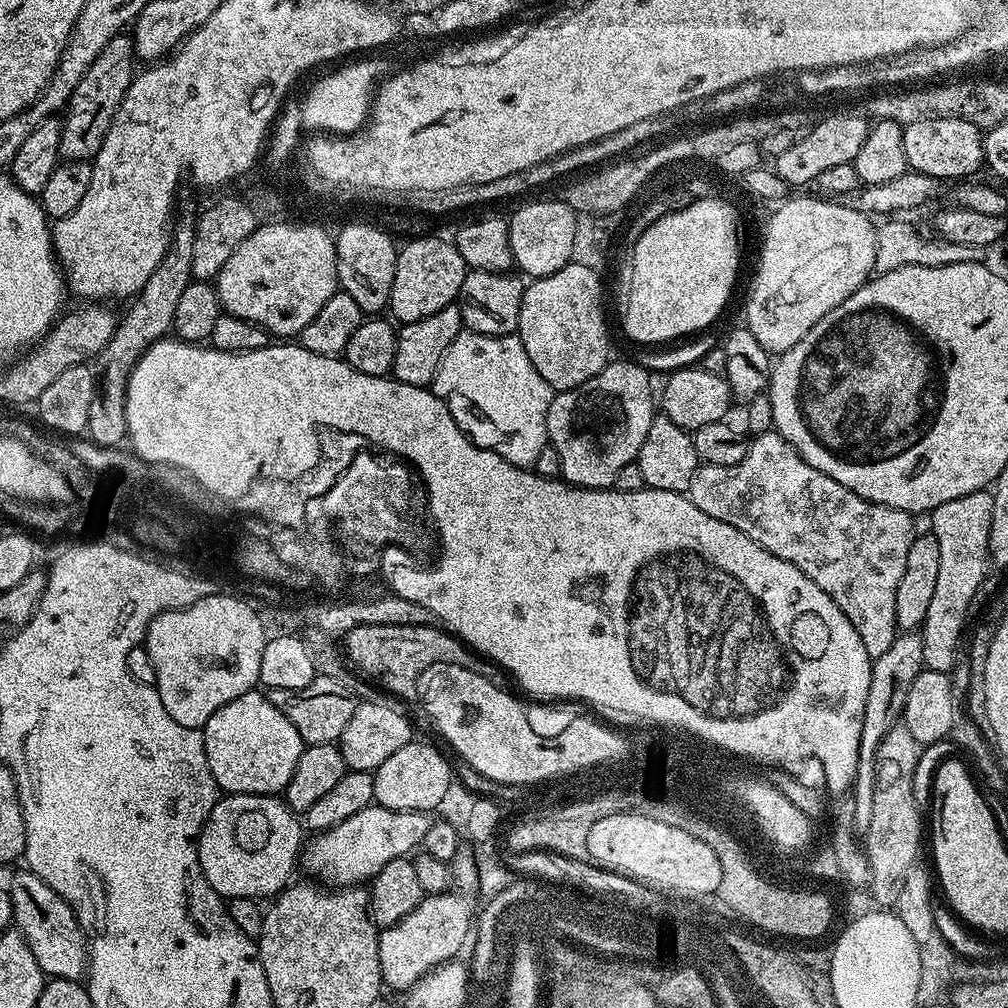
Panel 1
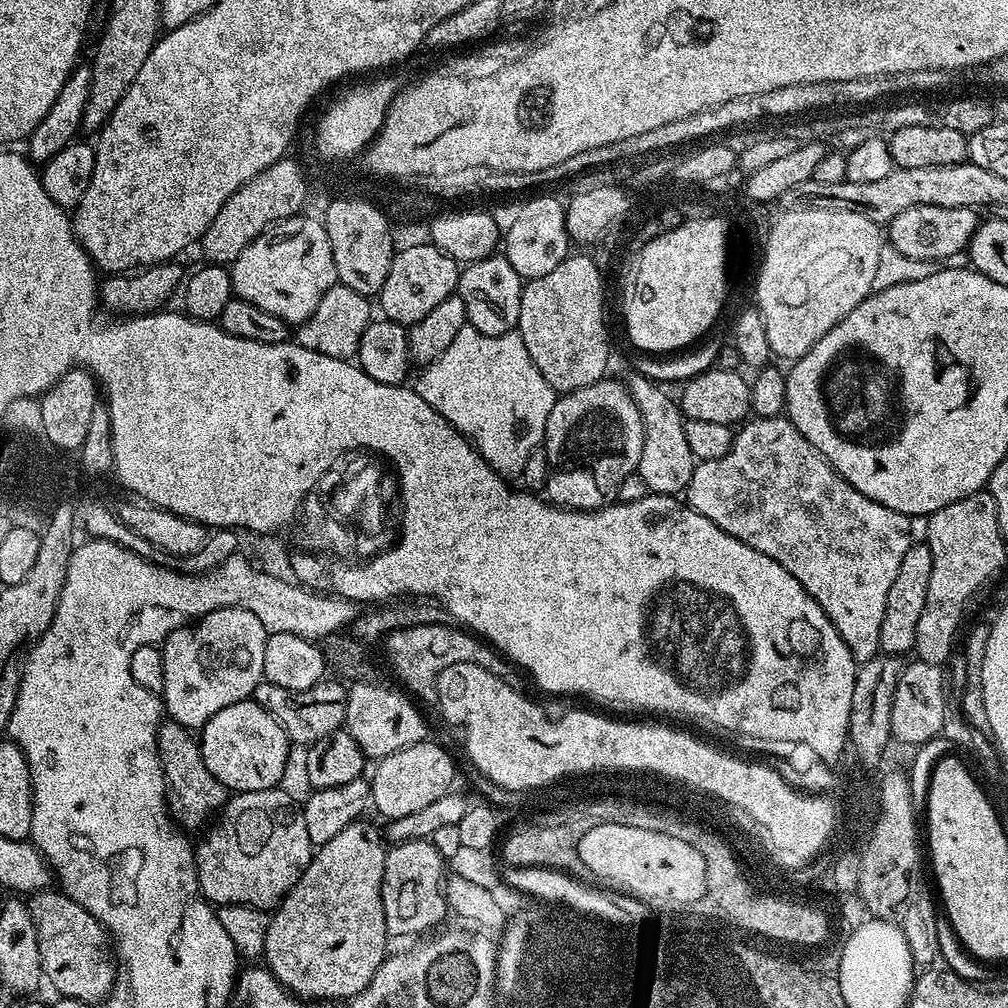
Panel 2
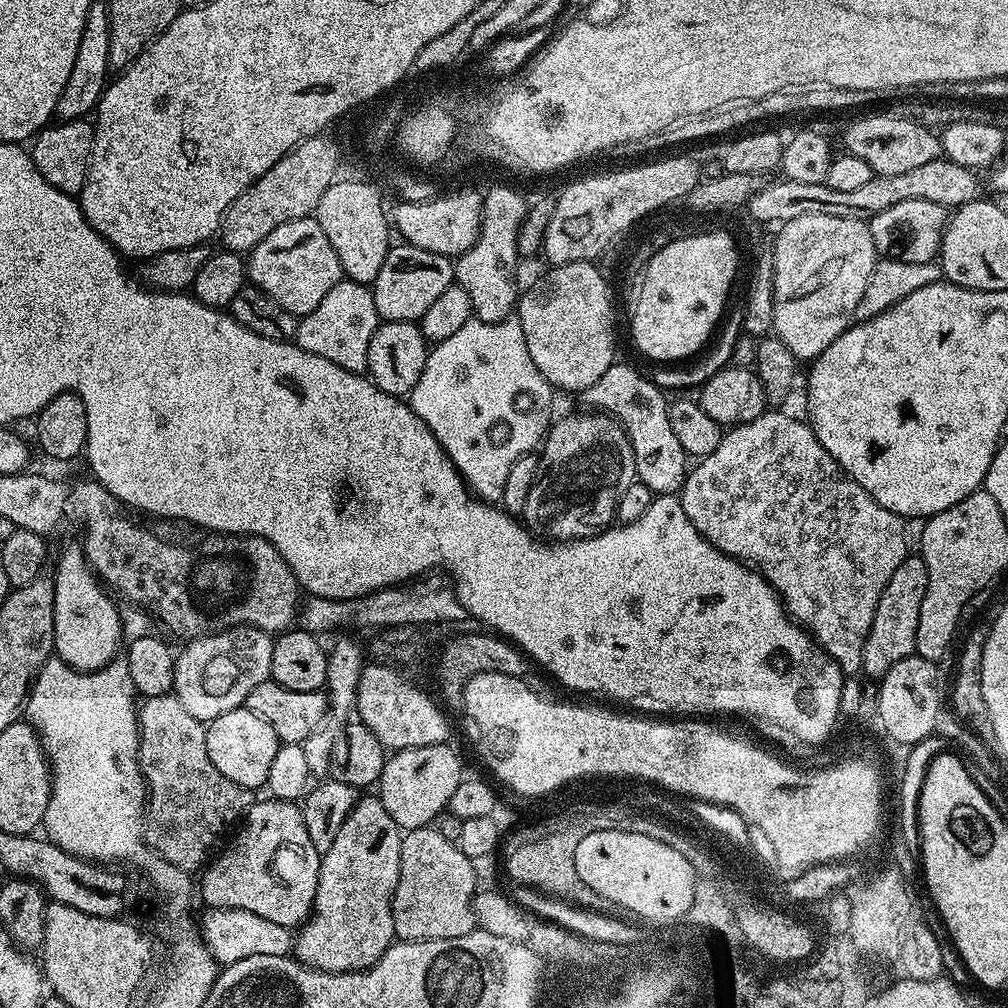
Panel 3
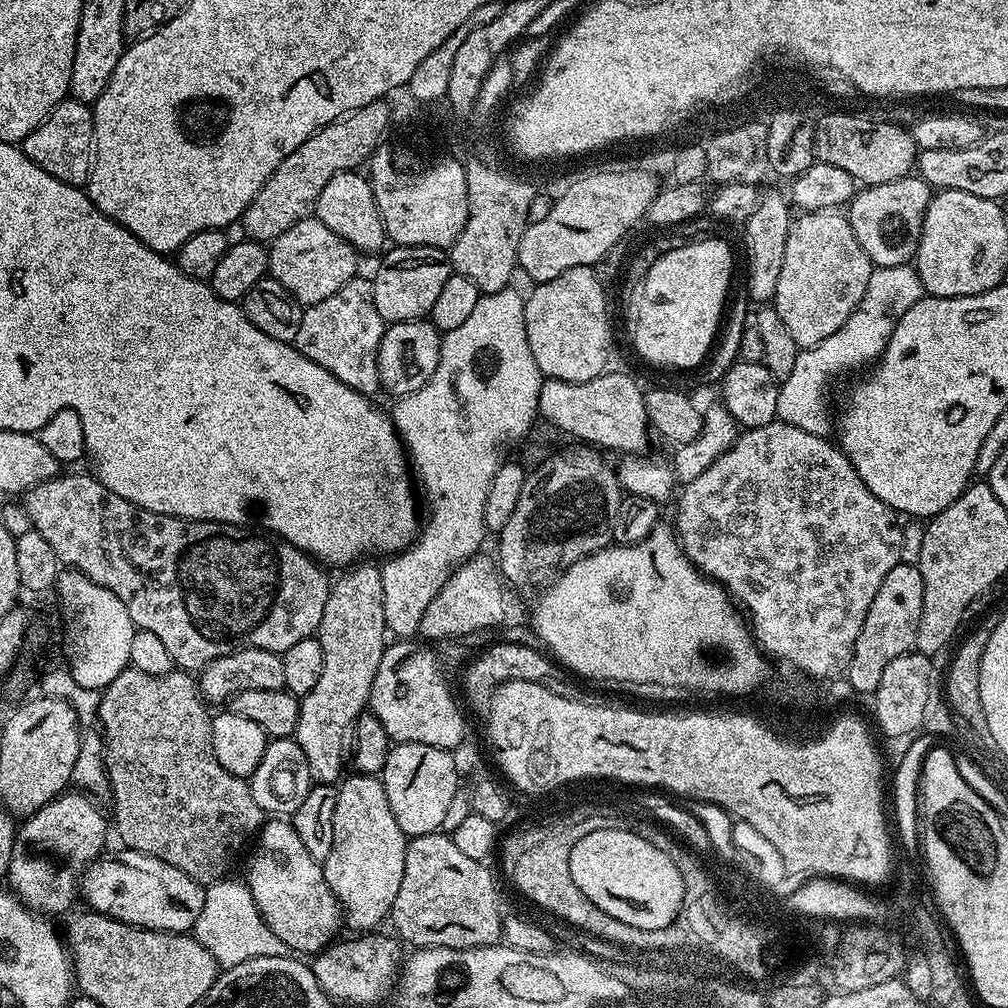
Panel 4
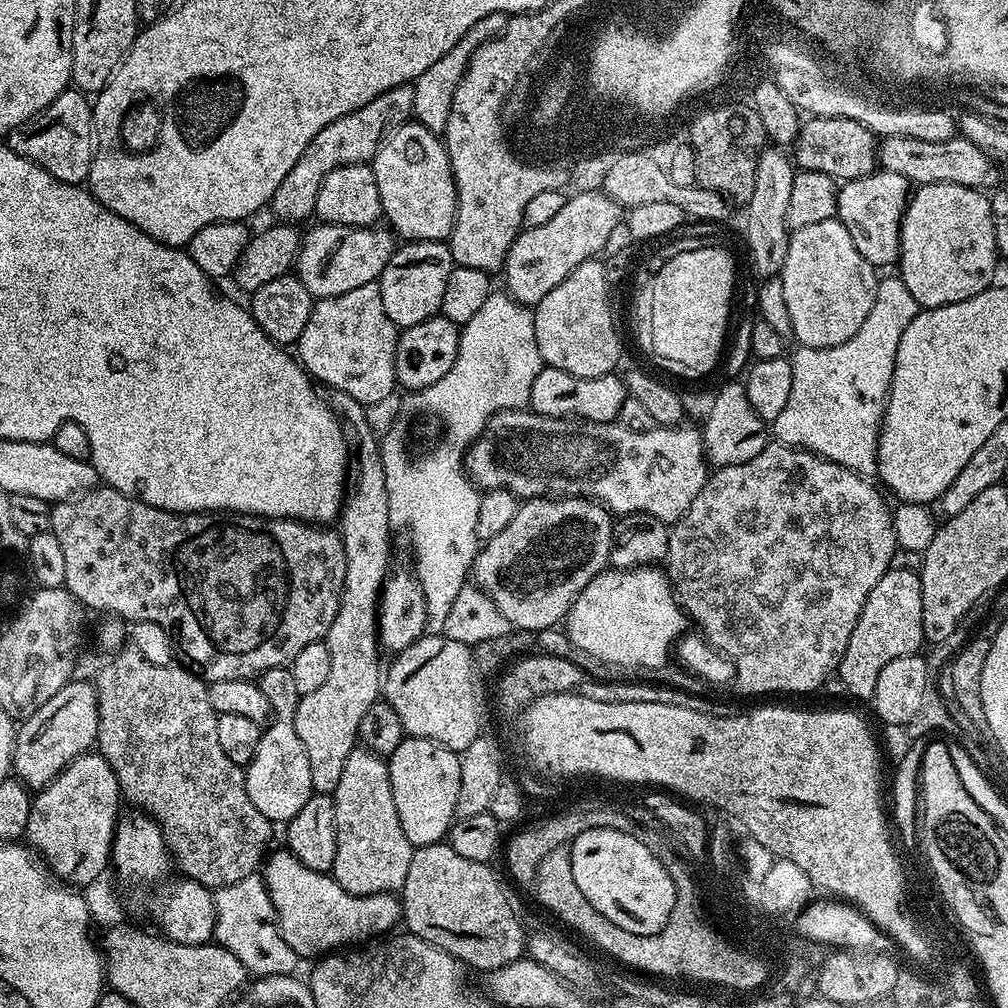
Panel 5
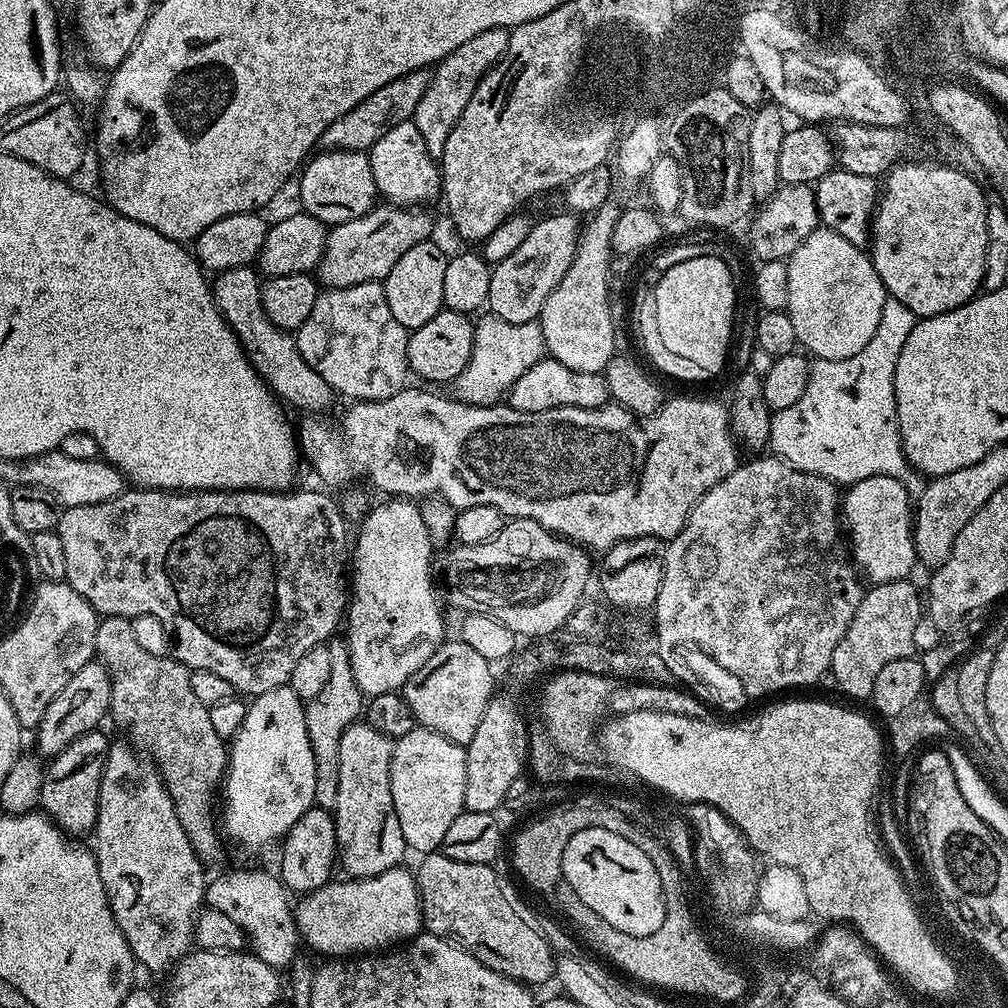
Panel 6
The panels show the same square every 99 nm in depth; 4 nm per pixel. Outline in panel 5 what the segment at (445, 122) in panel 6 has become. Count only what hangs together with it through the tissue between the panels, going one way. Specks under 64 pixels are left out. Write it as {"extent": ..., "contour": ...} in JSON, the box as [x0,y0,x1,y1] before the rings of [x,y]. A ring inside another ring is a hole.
{"extent":[412,12,509,133],"contour":[[[506,12],[486,14],[486,18],[474,22],[474,26],[470,26],[470,30],[466,30],[466,34],[462,34],[462,38],[458,38],[458,42],[454,42],[454,46],[450,46],[450,50],[446,50],[446,54],[442,54],[438,62],[434,62],[434,66],[422,70],[422,74],[412,84],[414,90],[412,114],[419,123],[425,124],[431,132],[443,133],[450,114],[450,102],[454,102],[454,90],[458,90],[458,82],[462,82],[462,74],[466,74],[466,66],[474,50],[478,50],[495,36],[501,36],[509,19],[509,13]]]}

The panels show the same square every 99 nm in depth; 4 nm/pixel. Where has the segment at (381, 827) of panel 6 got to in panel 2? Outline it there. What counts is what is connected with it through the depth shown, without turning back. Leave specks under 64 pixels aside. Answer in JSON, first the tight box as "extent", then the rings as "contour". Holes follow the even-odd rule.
{"extent":[262,818,390,1002],"contour":[[[364,818],[354,821],[350,826],[346,826],[346,830],[342,830],[342,834],[334,834],[334,838],[330,838],[330,842],[319,845],[313,851],[312,861],[306,866],[306,870],[300,876],[300,880],[288,892],[288,895],[279,904],[275,905],[268,921],[265,946],[262,953],[263,963],[268,971],[274,974],[274,978],[279,984],[284,985],[293,996],[298,996],[302,1000],[309,1002],[325,1000],[325,1002],[331,1002],[334,1000],[348,1000],[351,996],[357,996],[359,992],[366,990],[366,986],[370,986],[378,966],[382,966],[382,962],[389,955],[388,943],[390,943],[390,937],[386,930],[386,914],[384,913],[384,863],[387,860],[386,840],[382,835],[381,829],[379,832],[374,825],[367,824],[366,821],[367,819]]]}

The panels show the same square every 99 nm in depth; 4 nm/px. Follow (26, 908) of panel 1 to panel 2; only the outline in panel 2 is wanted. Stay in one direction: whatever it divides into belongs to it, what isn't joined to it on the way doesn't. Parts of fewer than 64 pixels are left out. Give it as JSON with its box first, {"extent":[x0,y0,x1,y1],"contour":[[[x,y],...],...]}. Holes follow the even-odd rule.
{"extent":[27,891,118,1006],"contour":[[[52,891],[35,893],[27,901],[34,918],[34,930],[38,934],[38,954],[44,971],[43,979],[47,983],[49,980],[53,990],[60,996],[69,996],[90,1006],[99,1005],[108,999],[116,984],[118,964],[114,959],[110,937],[96,921],[94,914],[78,906],[78,902],[64,895],[63,891]]]}

